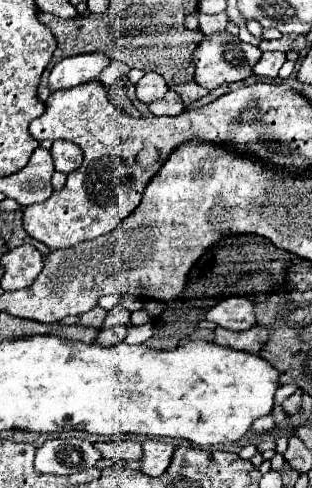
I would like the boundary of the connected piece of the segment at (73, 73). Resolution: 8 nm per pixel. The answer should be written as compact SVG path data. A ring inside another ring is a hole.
M103 53L61 59L49 73L49 89L69 89L99 77L109 59Z

